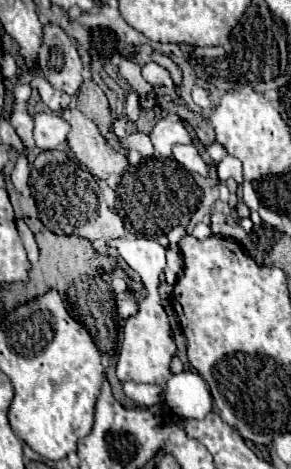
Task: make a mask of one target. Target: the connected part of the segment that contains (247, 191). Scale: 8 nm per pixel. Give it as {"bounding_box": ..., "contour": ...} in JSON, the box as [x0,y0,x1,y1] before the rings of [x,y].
{"bounding_box":[242,180,260,211],"contour":[[[244,180],[242,187],[242,199],[244,203],[249,207],[250,210],[257,211],[260,206],[260,200],[256,190],[253,188],[253,185]]]}

